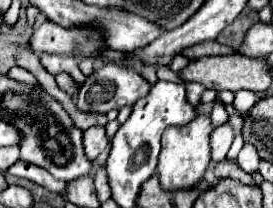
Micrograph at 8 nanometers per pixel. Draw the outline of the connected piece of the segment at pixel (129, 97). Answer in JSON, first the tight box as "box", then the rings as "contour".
{"box":[76,62,150,112],"contour":[[[114,62],[104,64],[80,86],[76,106],[82,112],[110,112],[124,106],[134,106],[146,96],[150,84],[132,68],[120,68]]]}

